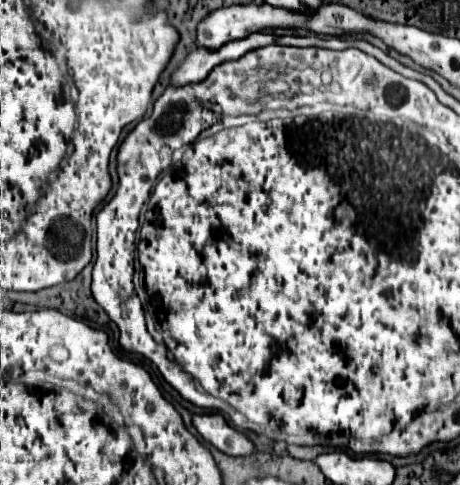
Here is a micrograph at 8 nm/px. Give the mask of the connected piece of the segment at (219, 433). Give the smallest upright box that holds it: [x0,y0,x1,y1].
[192,414,254,456]

